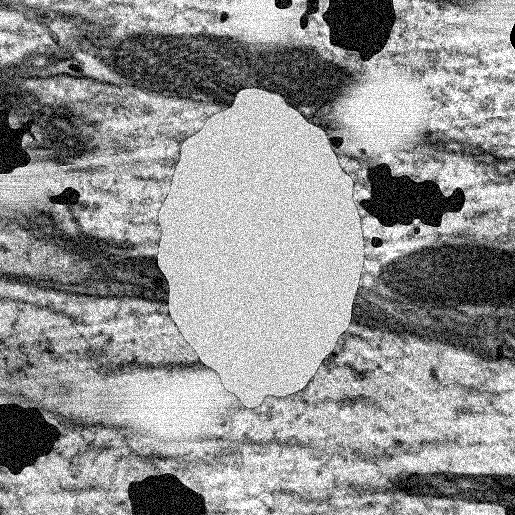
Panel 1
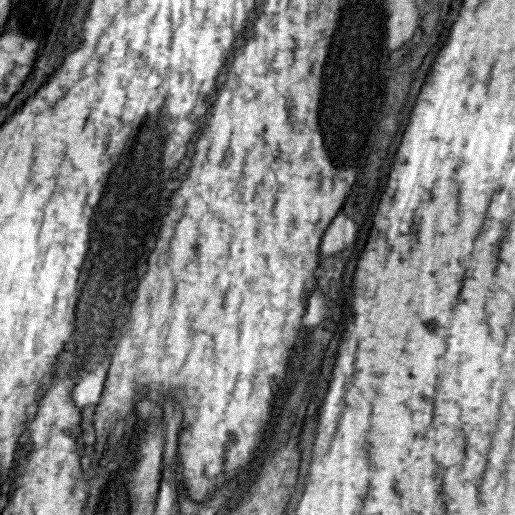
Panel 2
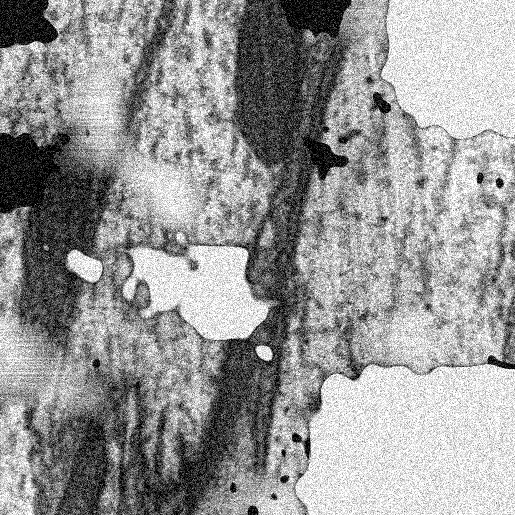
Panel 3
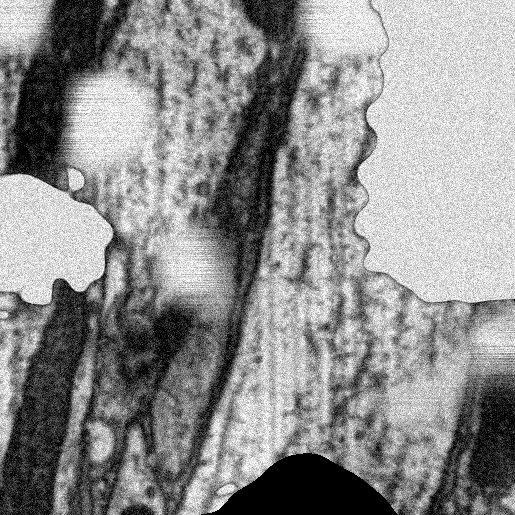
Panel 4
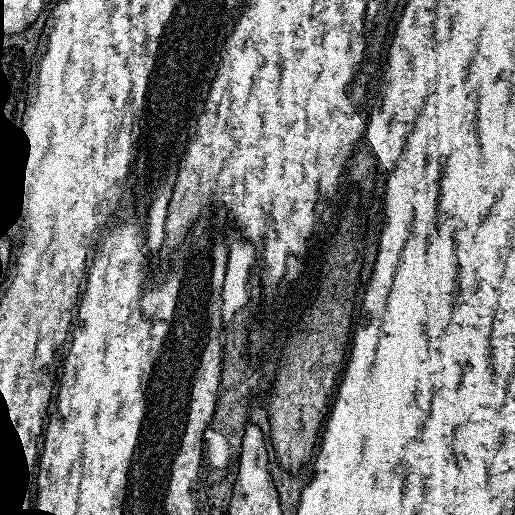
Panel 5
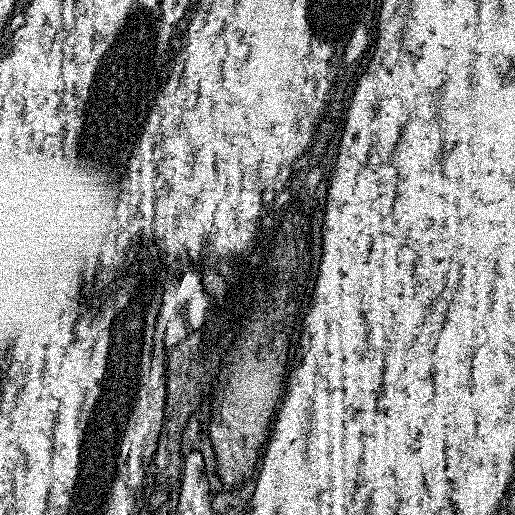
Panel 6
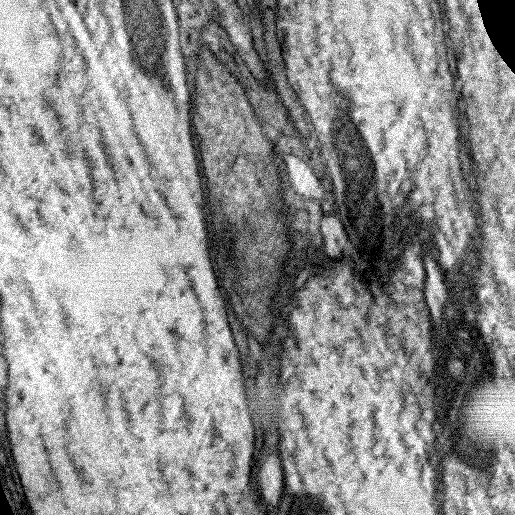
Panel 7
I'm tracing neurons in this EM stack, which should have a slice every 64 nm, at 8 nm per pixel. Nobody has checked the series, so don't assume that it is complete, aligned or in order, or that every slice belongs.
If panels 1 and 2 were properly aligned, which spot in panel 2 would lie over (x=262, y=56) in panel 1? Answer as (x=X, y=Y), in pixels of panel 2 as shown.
(x=104, y=231)

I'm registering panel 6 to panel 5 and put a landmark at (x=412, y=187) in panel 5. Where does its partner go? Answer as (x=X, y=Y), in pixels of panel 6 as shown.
(x=377, y=249)

